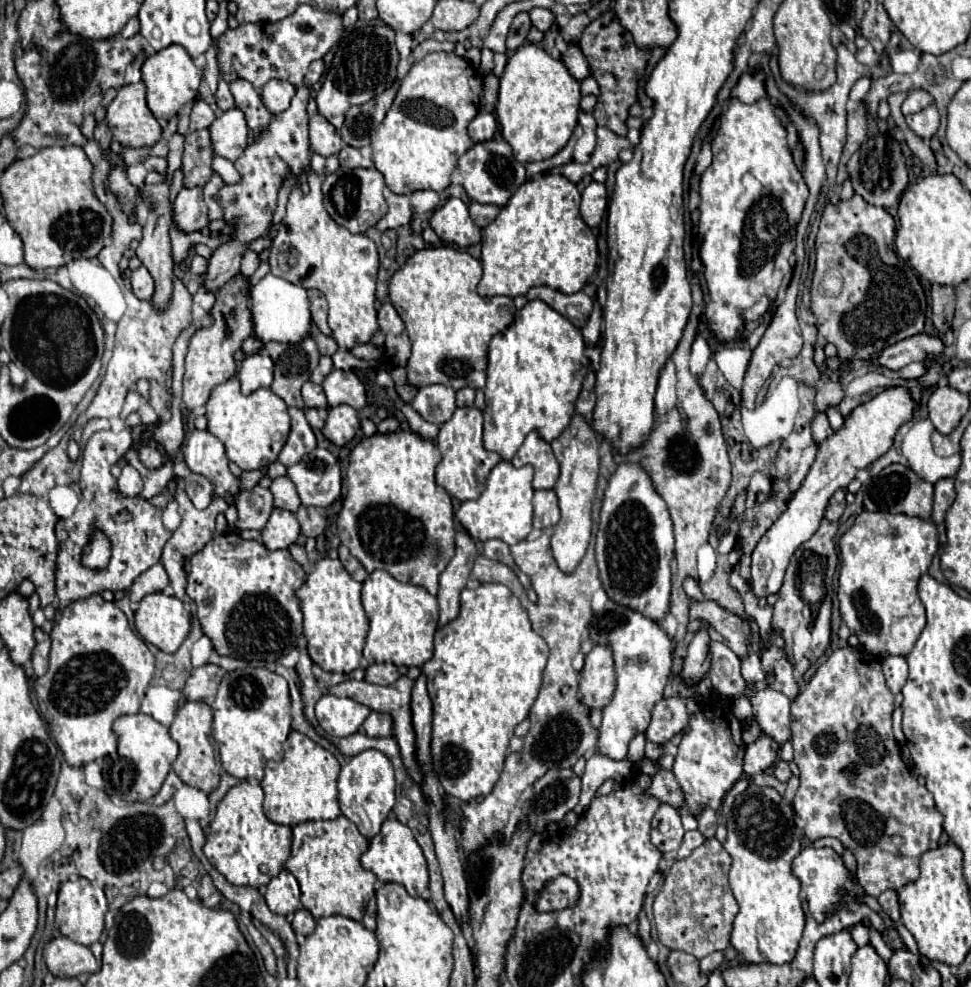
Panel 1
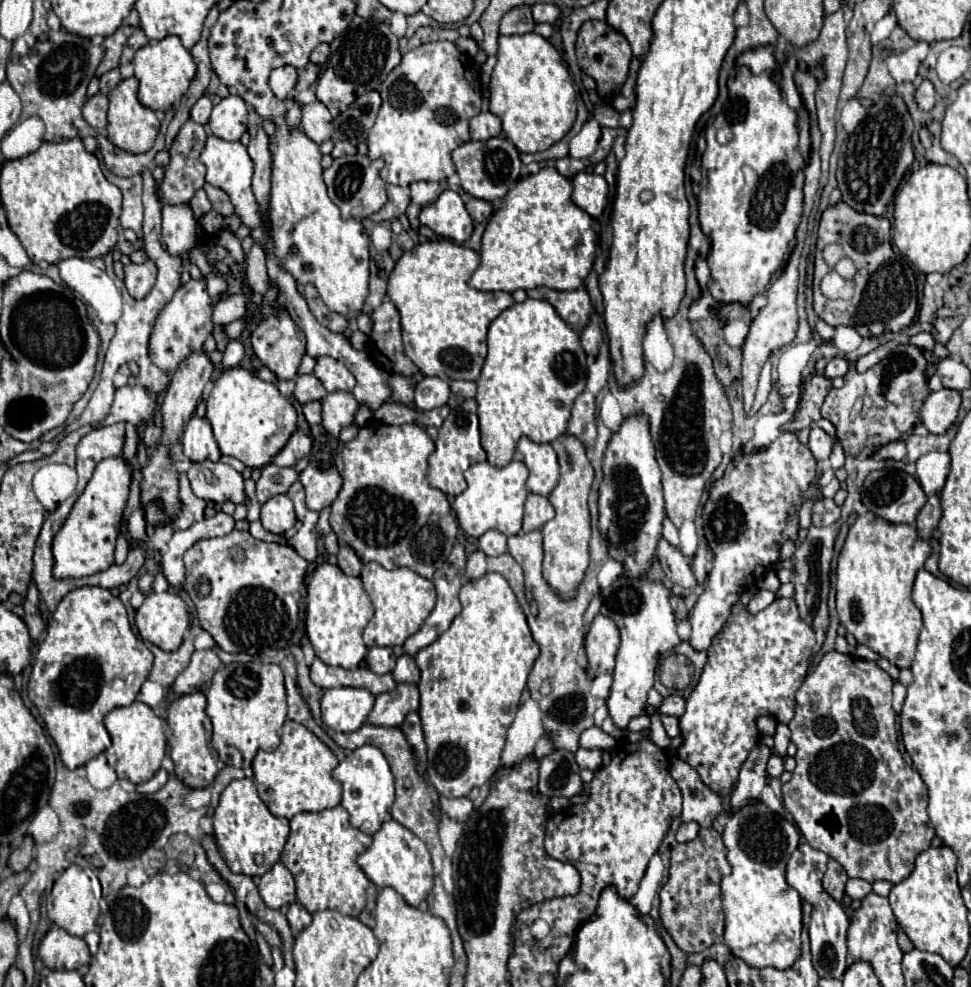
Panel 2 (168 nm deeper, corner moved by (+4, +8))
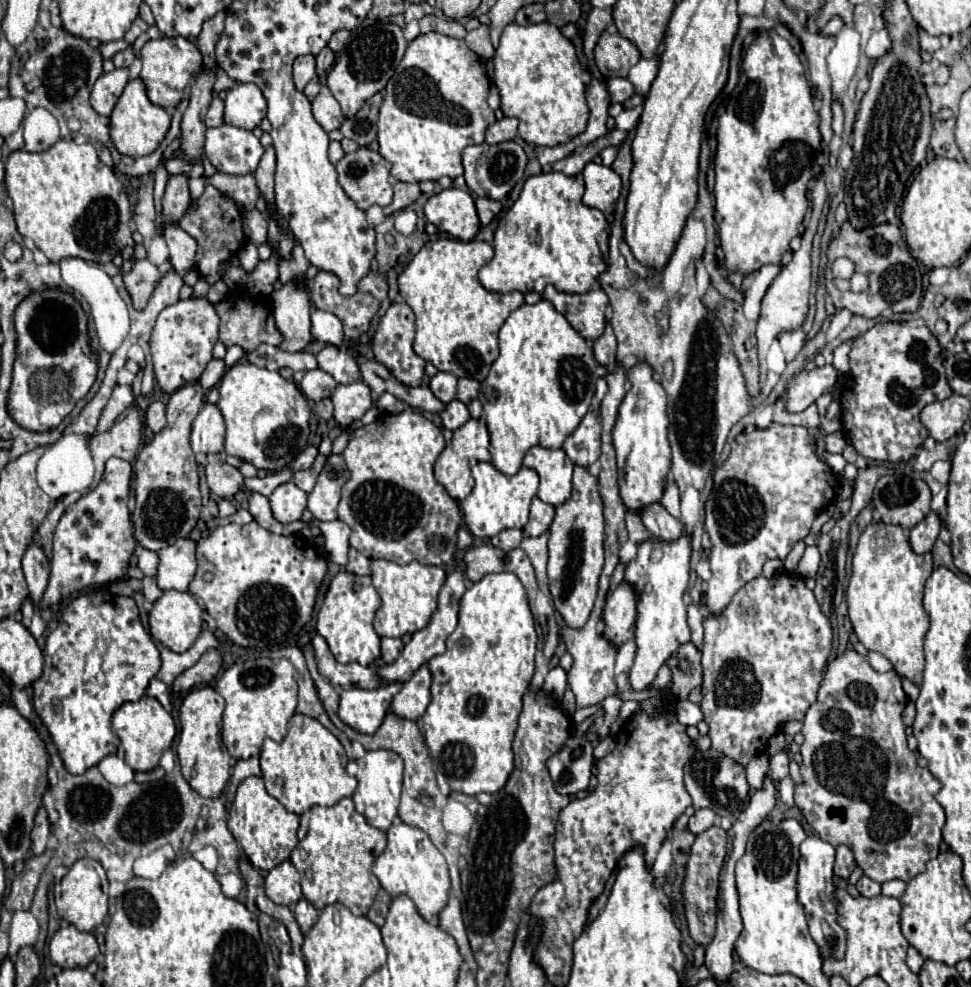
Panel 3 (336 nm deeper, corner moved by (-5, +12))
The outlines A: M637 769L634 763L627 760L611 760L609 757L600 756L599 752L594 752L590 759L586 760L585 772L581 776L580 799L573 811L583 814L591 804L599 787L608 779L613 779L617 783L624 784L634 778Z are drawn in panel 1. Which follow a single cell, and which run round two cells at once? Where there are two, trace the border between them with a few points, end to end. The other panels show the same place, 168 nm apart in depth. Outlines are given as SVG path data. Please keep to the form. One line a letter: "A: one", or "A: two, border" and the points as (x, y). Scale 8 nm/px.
A: one

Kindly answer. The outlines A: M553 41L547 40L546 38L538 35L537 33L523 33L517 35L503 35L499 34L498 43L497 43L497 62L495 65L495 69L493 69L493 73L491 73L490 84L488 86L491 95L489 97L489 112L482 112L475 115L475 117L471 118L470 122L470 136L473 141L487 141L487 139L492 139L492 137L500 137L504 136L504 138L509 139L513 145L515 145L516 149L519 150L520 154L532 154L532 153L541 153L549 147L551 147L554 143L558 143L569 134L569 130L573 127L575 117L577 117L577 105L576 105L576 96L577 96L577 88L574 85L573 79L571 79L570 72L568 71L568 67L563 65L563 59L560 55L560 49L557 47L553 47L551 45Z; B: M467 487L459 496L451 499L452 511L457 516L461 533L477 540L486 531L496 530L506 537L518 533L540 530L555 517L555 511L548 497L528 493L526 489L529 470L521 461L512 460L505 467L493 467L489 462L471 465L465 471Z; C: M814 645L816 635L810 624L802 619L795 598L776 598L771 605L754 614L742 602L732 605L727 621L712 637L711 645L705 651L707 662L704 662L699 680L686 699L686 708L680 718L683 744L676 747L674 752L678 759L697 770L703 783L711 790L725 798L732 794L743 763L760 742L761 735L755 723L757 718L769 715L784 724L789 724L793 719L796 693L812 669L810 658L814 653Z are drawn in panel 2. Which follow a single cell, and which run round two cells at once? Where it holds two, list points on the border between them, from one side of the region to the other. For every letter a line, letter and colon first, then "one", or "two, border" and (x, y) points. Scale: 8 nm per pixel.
A: two, border (489, 112), (494, 114), (500, 121), (503, 134)
B: two, border (528, 493), (523, 504), (522, 531)
C: one

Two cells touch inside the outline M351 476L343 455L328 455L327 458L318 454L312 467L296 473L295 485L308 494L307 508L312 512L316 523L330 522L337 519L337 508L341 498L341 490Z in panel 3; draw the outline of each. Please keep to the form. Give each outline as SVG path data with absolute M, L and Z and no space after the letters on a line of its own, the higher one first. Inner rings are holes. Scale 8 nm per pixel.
M318 454L310 469L300 470L300 472L296 473L295 485L297 485L299 489L302 489L302 491L305 491L306 494L309 494L312 489L314 489L319 473L324 467L324 463L325 457Z
M328 455L314 489L308 494L307 508L316 523L337 519L341 490L351 476L343 455Z

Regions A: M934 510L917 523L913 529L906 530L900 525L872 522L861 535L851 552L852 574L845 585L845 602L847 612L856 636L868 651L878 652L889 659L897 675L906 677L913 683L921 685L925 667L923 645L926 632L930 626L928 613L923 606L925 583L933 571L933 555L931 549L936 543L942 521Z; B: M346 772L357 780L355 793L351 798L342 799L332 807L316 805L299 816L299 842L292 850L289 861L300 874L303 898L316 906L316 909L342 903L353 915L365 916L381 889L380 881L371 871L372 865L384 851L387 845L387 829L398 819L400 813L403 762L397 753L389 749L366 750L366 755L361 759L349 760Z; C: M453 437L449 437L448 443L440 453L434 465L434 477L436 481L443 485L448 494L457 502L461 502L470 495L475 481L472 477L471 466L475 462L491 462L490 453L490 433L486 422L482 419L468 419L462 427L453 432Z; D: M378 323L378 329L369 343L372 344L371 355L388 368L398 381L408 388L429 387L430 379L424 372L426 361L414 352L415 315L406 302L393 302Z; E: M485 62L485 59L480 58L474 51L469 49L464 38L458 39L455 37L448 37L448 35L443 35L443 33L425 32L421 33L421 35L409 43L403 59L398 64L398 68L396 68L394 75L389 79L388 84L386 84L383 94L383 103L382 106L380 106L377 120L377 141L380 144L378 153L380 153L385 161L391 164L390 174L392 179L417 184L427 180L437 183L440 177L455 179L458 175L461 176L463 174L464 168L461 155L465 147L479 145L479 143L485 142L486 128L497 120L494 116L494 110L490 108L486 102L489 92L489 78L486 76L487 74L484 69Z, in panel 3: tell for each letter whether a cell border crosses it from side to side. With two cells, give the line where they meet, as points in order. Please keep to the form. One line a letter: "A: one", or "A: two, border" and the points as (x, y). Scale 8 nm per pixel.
A: two, border (909, 530), (908, 539), (911, 547), (918, 553), (930, 552)
B: two, border (351, 798), (354, 808), (369, 824), (386, 832)
C: one
D: one
E: one

